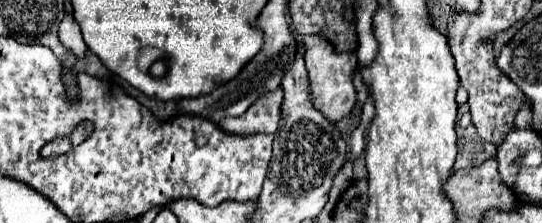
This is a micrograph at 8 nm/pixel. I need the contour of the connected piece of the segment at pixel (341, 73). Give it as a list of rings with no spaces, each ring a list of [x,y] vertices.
[[[307,35],[303,37],[305,43],[305,67],[309,75],[309,91],[311,91],[311,103],[315,103],[315,109],[321,111],[331,121],[341,121],[345,115],[351,113],[351,109],[357,103],[355,87],[353,87],[353,71],[357,67],[357,55],[355,51],[337,53],[327,39],[319,35]]]

